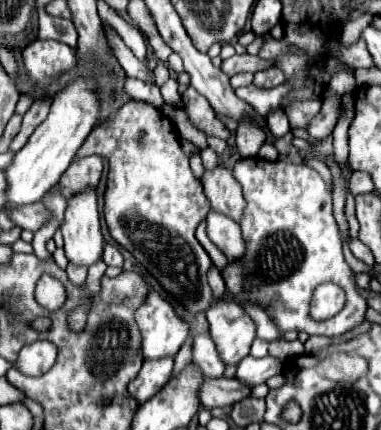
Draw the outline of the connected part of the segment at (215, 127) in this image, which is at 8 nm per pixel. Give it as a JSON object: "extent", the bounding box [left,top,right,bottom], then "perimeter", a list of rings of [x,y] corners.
{"extent":[183,86,231,140],"perimeter":[[[189,86],[189,88],[183,92],[183,102],[185,102],[185,106],[187,106],[187,114],[189,114],[191,122],[193,122],[197,128],[201,128],[205,134],[211,134],[211,136],[229,140],[231,132],[215,118],[215,112],[213,112],[211,104],[209,104],[209,102],[205,100],[205,96],[201,96],[193,86]]]}

